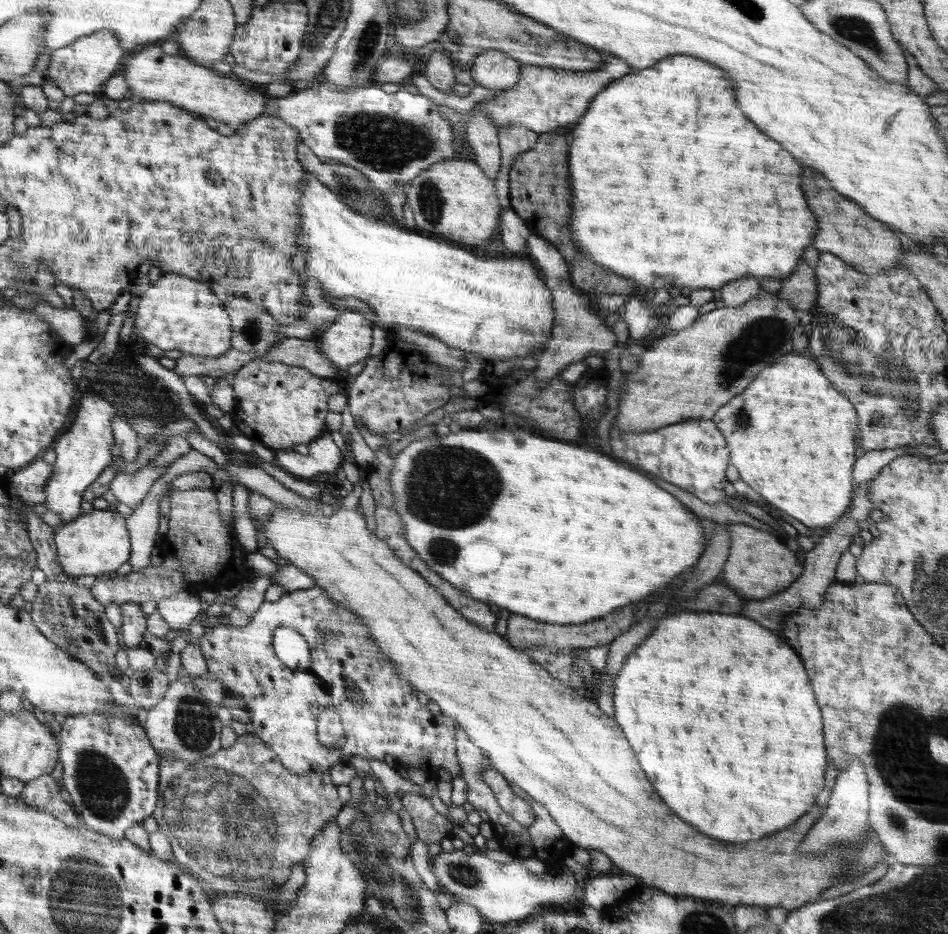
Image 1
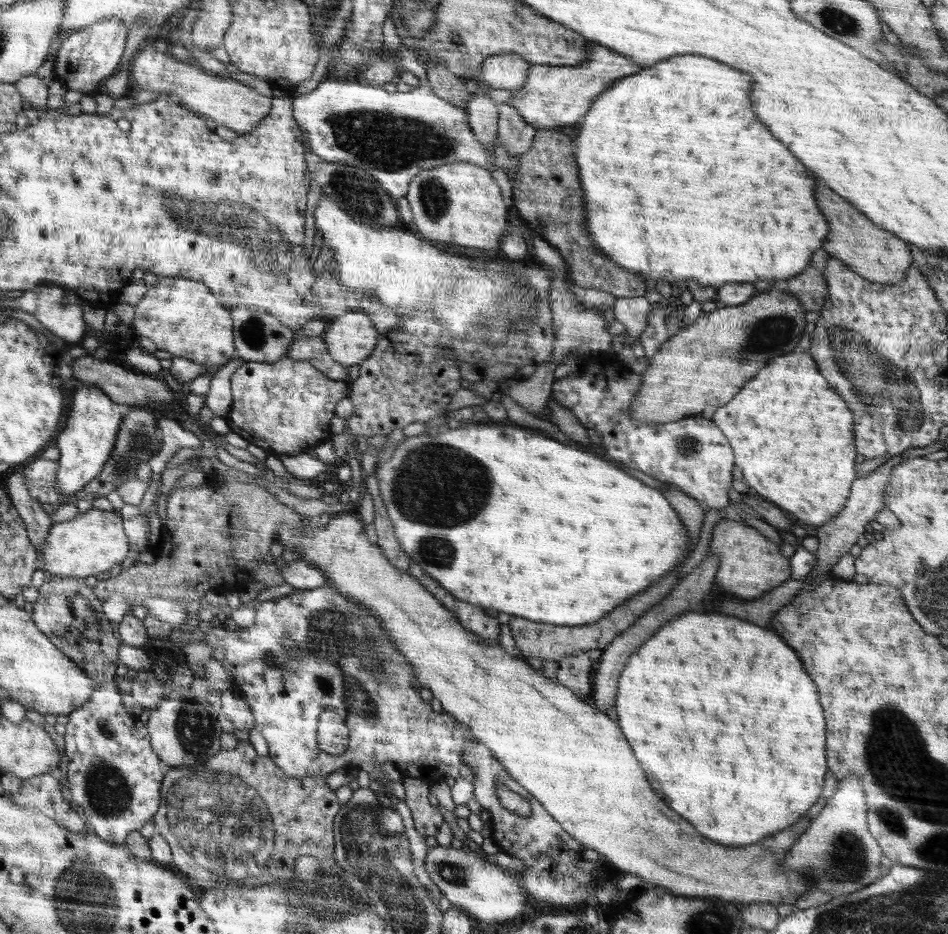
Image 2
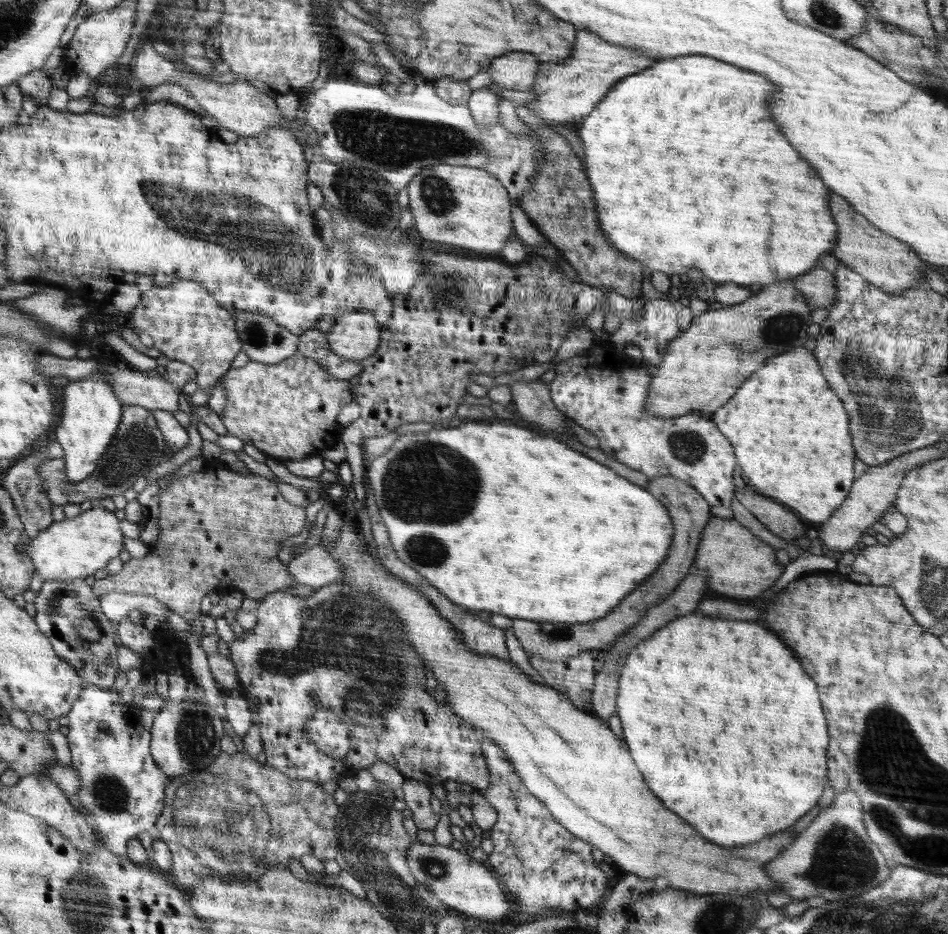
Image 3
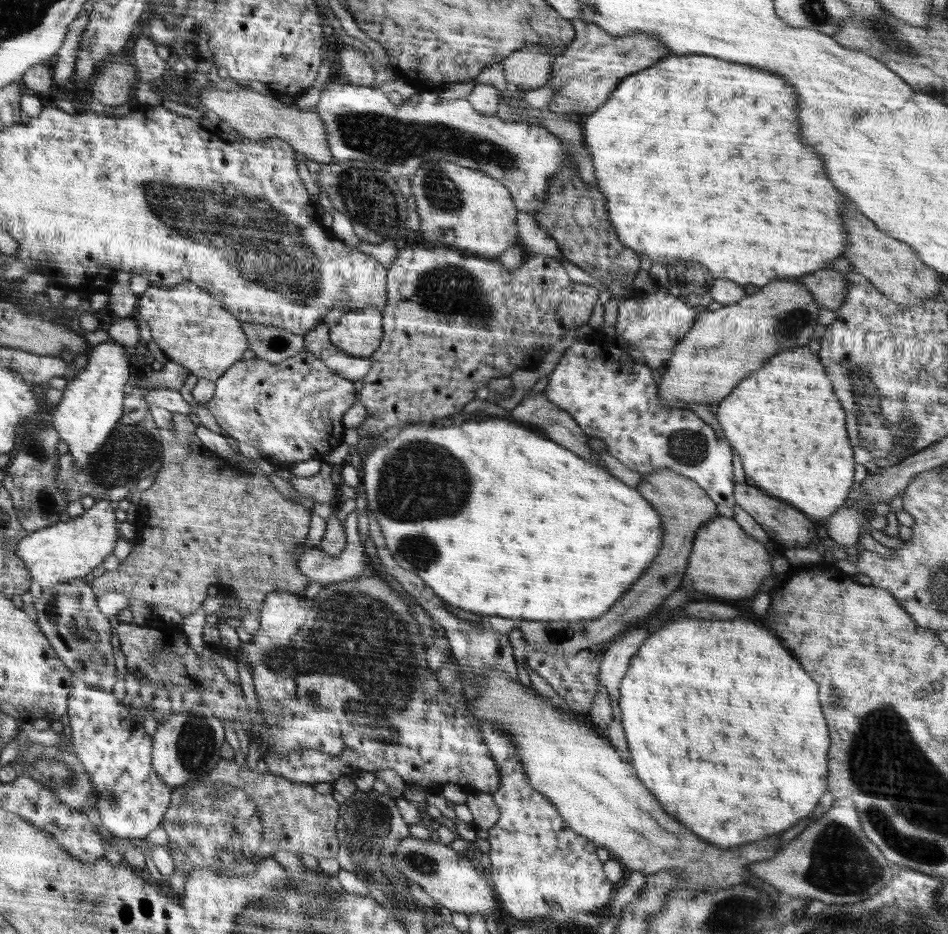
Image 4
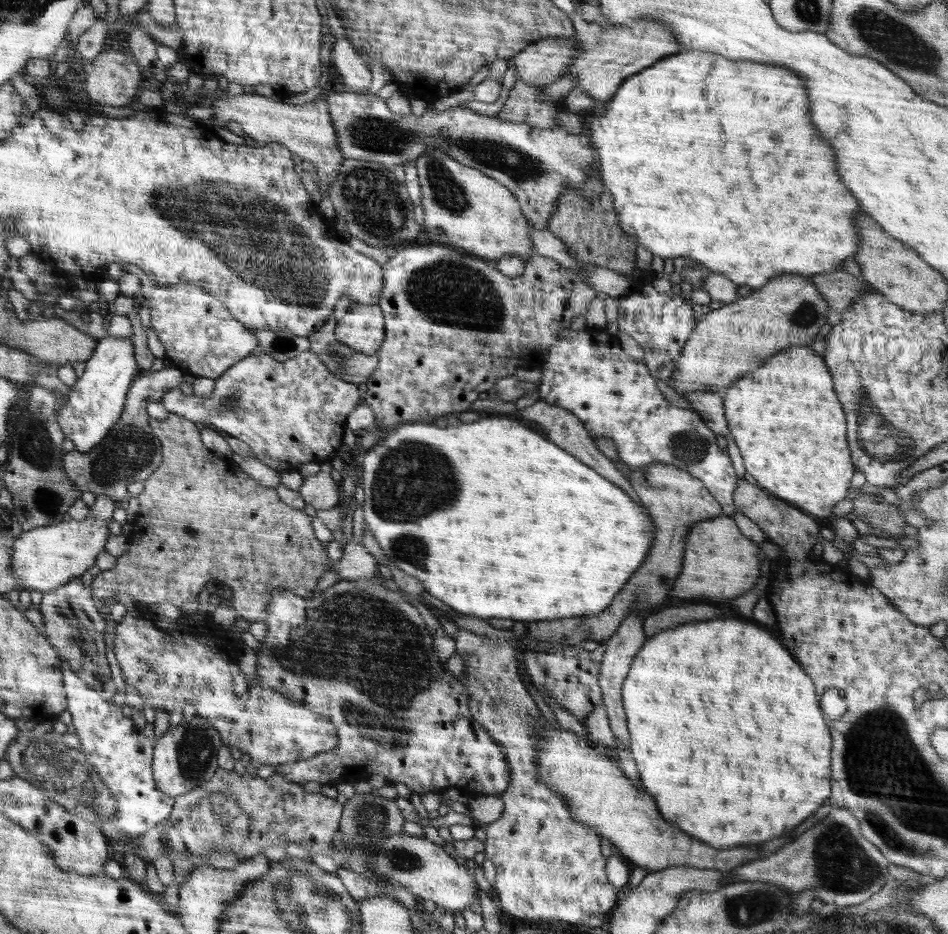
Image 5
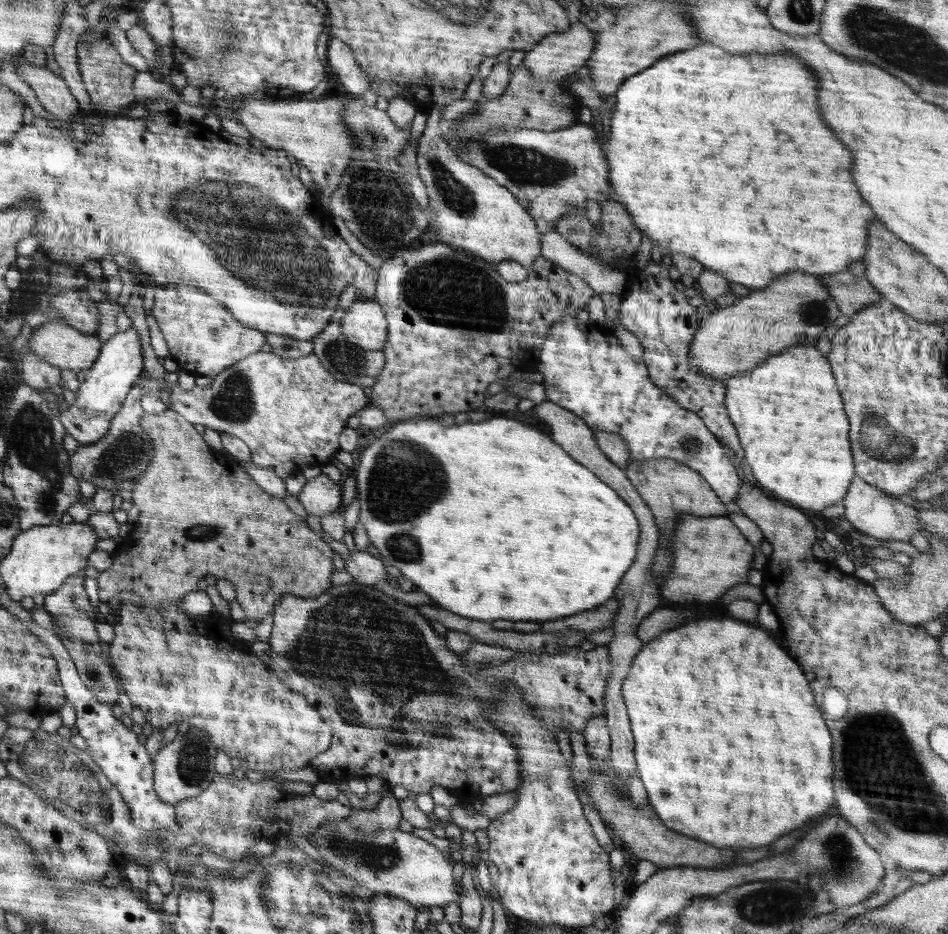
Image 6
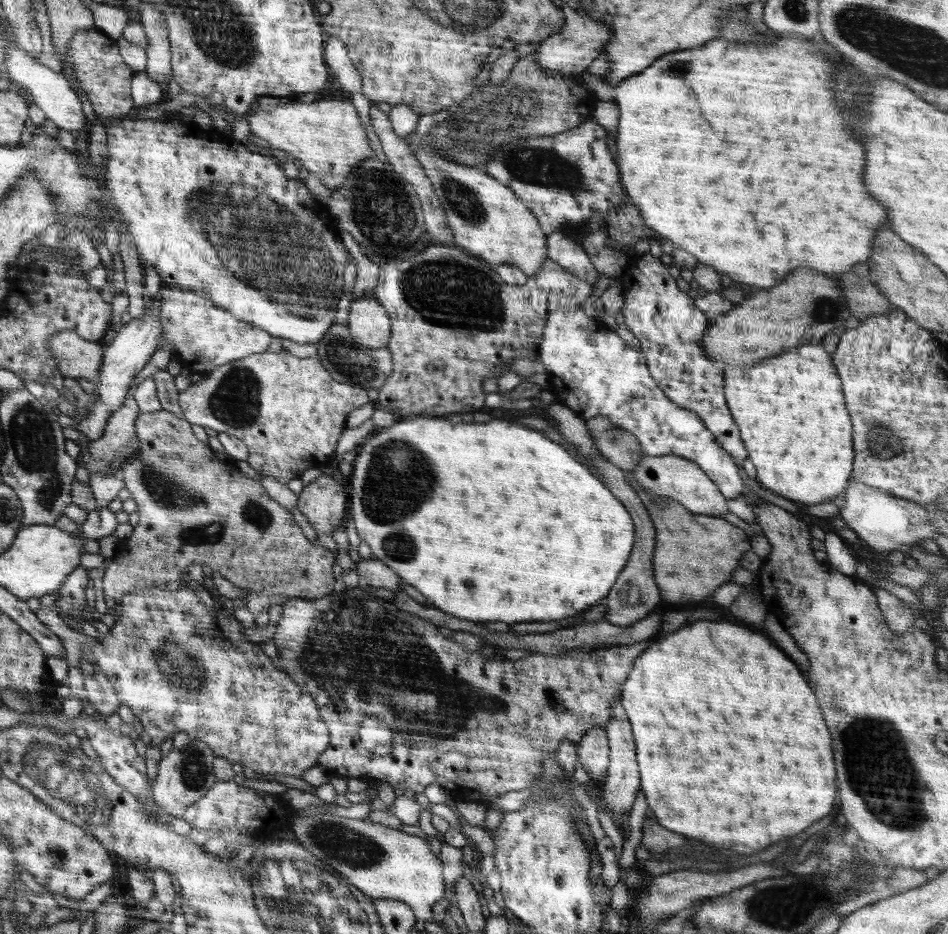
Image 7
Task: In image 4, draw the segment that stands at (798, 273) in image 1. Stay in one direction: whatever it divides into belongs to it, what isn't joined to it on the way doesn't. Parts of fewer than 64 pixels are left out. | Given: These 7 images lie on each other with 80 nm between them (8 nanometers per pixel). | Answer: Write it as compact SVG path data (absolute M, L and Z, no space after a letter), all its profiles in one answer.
M823 268L800 279L813 294L820 308L834 311L842 306L847 293L847 280L843 273Z

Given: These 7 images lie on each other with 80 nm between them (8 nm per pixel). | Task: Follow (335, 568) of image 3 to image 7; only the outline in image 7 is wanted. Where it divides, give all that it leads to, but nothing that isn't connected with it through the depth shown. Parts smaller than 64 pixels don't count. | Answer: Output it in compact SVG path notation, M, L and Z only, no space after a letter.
M371 557L371 559L361 558L360 563L354 566L354 571L360 576L362 585L366 588L385 588L394 593L408 590L406 586L402 586L401 579L375 557Z

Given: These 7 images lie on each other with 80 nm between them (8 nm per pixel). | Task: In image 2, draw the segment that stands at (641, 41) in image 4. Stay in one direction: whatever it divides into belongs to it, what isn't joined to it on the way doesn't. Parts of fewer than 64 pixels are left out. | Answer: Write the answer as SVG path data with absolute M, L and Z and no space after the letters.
M587 44L587 59L577 65L554 66L533 64L529 68L527 82L512 92L508 106L520 113L535 129L552 129L557 126L577 126L590 110L598 94L605 92L616 80L640 72L642 66L628 60L623 54L612 52L600 44Z

